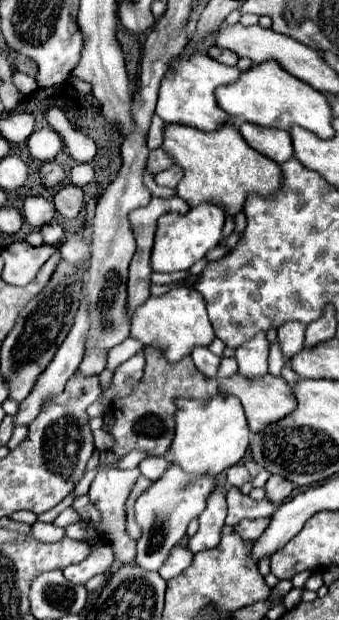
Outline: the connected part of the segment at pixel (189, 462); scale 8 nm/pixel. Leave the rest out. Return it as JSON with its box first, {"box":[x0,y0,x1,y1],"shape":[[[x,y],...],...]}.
{"box":[170,393,250,477],"shape":[[[218,393],[208,401],[180,399],[176,413],[176,435],[170,447],[170,455],[172,461],[178,461],[178,465],[192,473],[192,477],[198,477],[198,473],[218,475],[242,459],[248,447],[248,437],[250,429],[238,397]]]}

